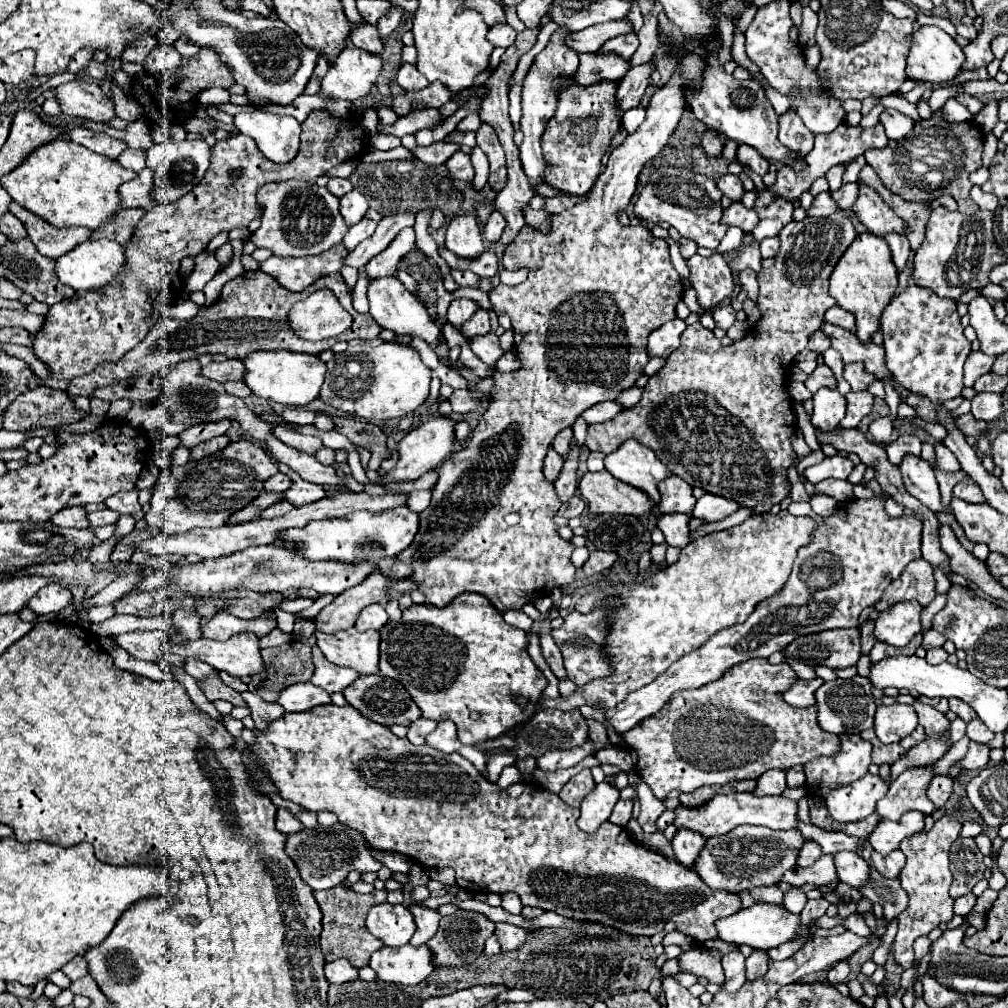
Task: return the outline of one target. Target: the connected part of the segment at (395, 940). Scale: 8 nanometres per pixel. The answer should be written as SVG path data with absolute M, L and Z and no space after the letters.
M377 904L369 910L367 930L383 940L385 946L407 944L415 932L415 922L407 906Z

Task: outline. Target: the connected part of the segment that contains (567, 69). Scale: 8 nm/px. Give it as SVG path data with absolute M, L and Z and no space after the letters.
M557 30L547 48L543 52L537 54L533 66L529 68L529 74L525 76L525 82L523 82L523 92L521 92L521 108L523 108L523 116L521 116L521 130L525 134L525 140L523 144L519 146L521 150L521 162L523 162L523 170L529 178L529 184L531 186L537 186L543 182L543 172L547 170L547 164L543 160L543 154L541 154L541 136L543 136L543 130L545 130L545 124L549 122L549 118L555 114L555 108L557 108L557 94L559 94L559 88L563 84L567 84L565 80L569 80L577 66L579 66L579 56L569 50L565 46L565 36L569 36L567 30Z

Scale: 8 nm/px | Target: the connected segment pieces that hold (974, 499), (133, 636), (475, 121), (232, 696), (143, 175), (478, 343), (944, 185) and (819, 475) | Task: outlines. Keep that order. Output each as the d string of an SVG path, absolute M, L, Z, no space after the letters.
M961 480L955 488L953 488L953 494L957 494L957 498L969 502L969 504L981 504L985 502L981 490L977 490L977 484L971 482L971 480Z
M149 630L149 632L127 632L127 634L119 634L117 636L117 644L121 648L125 648L133 658L139 660L151 660L157 662L159 658L155 656L153 648L161 648L162 641L166 640L163 630Z
M473 112L473 114L467 114L467 116L457 124L457 130L463 130L463 132L473 130L473 132L477 132L477 130L479 130L479 126L481 126L479 112Z
M215 672L215 674L209 674L209 676L205 676L205 678L201 678L201 680L199 680L199 688L203 690L203 694L205 694L205 698L207 698L209 702L227 700L227 702L231 702L233 706L245 706L241 694L235 692L235 690L231 690L229 686L225 686L217 672Z
M143 168L137 174L137 178L121 184L121 206L149 210L153 204L153 200L149 198L151 188L153 188L153 170Z
M485 334L477 336L471 340L471 350L479 360L483 360L487 366L495 366L497 360L505 354L499 346L499 338L495 334Z
M933 114L929 120L915 124L909 136L901 140L889 140L885 148L867 150L863 156L877 172L885 188L893 194L913 202L933 202L943 194L951 194L959 204L959 212L975 214L979 208L969 196L973 184L967 176L981 166L981 152L983 134L973 122L947 124L937 114Z
M825 456L819 464L815 466L809 466L805 470L805 478L811 482L811 484L817 484L825 478L839 478L839 480L845 480L853 470L853 462L849 458L843 458L843 456Z

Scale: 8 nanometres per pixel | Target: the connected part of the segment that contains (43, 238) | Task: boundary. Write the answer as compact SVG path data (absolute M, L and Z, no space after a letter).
M15 202L9 204L9 212L13 212L23 222L27 236L35 244L35 248L49 258L63 256L67 250L73 250L77 244L89 240L91 236L91 230L83 226L71 226L65 230L49 226L49 222L45 222L43 218L37 218L33 212L27 212Z

